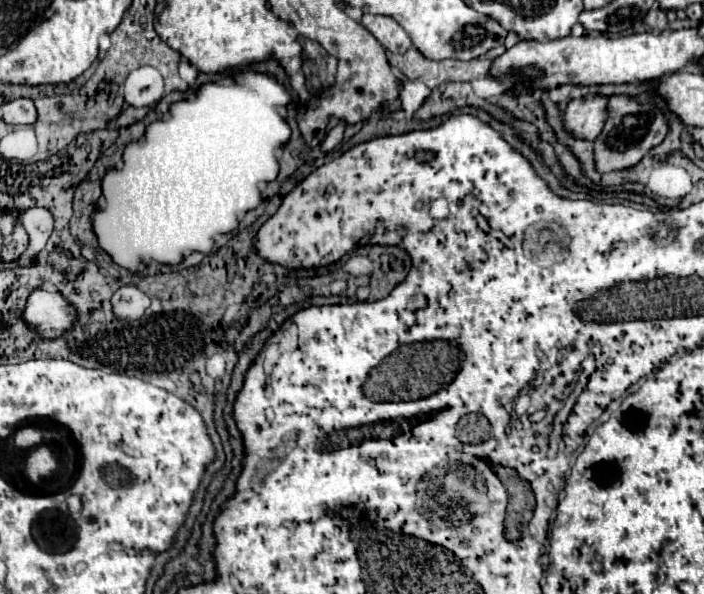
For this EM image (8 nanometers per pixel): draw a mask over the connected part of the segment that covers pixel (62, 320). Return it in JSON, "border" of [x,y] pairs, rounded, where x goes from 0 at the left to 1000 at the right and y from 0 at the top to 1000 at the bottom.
{"border":[[[48,487],[40,497],[37,517],[31,524],[31,540],[48,547],[54,571],[82,571],[105,544],[111,544],[111,520],[85,493]]]}

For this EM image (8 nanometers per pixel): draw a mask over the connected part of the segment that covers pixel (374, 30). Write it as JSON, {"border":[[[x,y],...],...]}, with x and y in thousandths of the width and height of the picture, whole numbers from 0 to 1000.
{"border":[[[514,25],[514,42],[557,89],[577,89],[585,79],[580,56],[548,25]]]}

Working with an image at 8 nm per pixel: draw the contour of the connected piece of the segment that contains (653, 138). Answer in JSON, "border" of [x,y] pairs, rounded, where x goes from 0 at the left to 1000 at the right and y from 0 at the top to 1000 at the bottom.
{"border":[[[872,160],[861,177],[861,204],[855,224],[844,234],[844,274],[847,288],[866,291],[901,281],[923,251],[938,244],[949,224],[943,190],[926,184],[926,177],[909,177],[895,163]]]}

